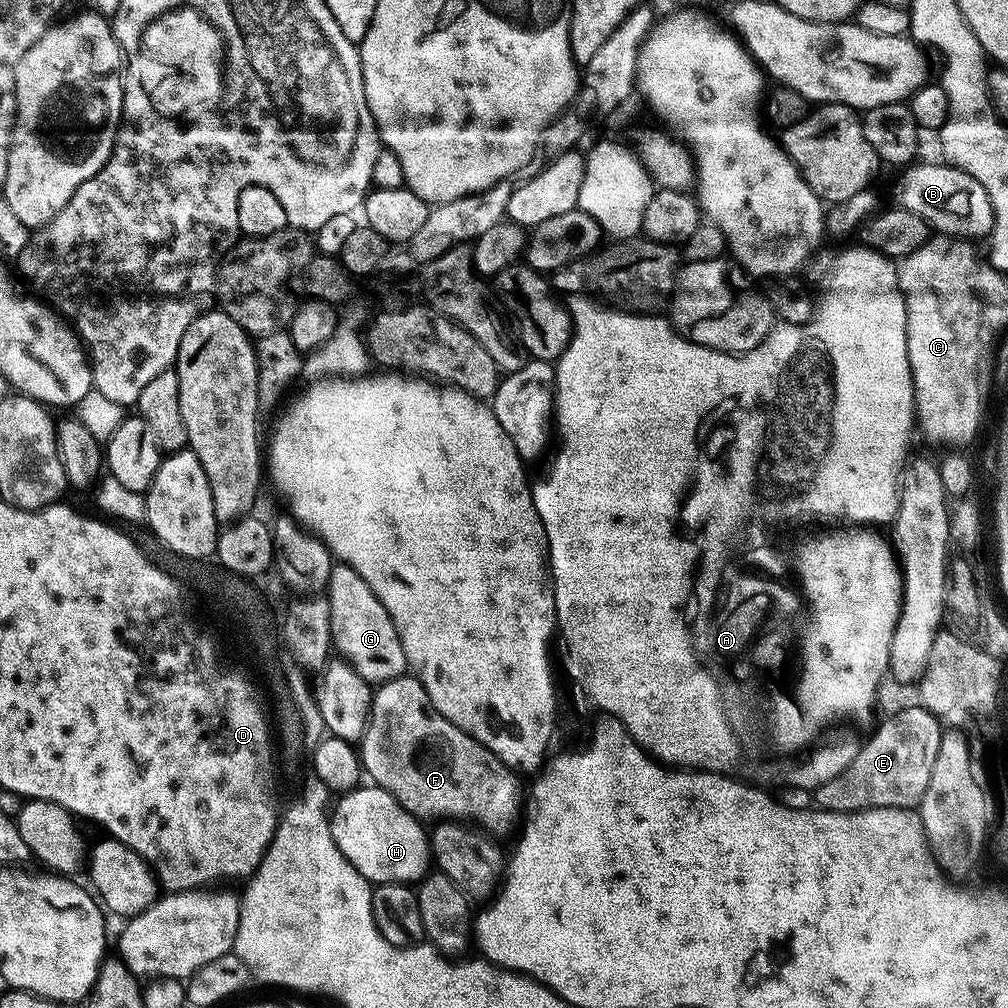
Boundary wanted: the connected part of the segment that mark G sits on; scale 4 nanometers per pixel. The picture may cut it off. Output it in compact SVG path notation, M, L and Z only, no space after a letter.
M333 563L326 595L330 602L330 626L335 651L341 652L337 653L352 665L358 675L369 682L383 682L405 675L408 659L406 650L402 650L398 630L386 606L378 602L374 590L370 590L362 574L354 571L349 564Z

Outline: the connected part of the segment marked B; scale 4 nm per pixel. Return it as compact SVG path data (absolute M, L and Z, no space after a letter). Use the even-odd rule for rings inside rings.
M913 162L903 169L896 184L895 203L922 218L929 229L957 238L987 237L992 231L994 210L982 182L947 162Z

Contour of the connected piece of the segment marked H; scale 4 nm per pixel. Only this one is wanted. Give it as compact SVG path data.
M357 786L337 799L336 813L330 816L333 845L373 885L419 881L430 868L429 833L385 788L364 787Z

